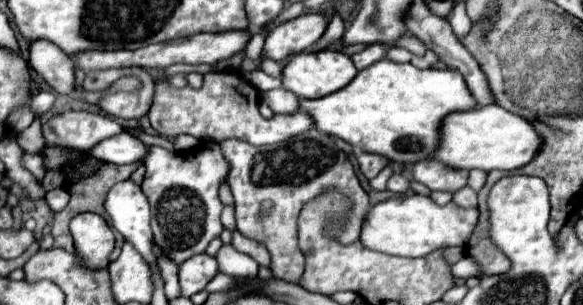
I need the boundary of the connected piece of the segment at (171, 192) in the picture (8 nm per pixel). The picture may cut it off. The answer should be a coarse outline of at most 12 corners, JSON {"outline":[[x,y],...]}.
{"outline":[[220,144],[152,146],[154,244],[180,266],[224,230]]}

